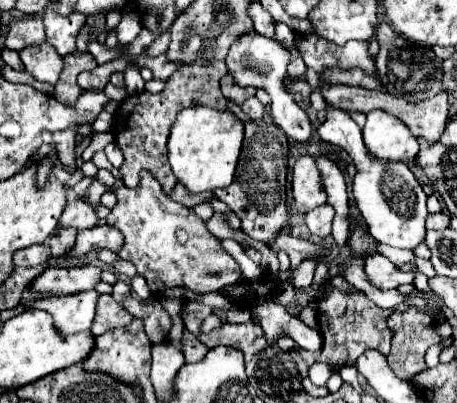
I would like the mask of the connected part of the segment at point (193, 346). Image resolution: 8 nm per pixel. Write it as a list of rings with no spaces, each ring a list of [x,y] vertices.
[[[183,341],[183,343],[185,343],[185,347],[181,347],[181,351],[183,351],[187,363],[201,361],[205,357],[205,353],[209,351],[209,347],[203,345],[201,341]]]

